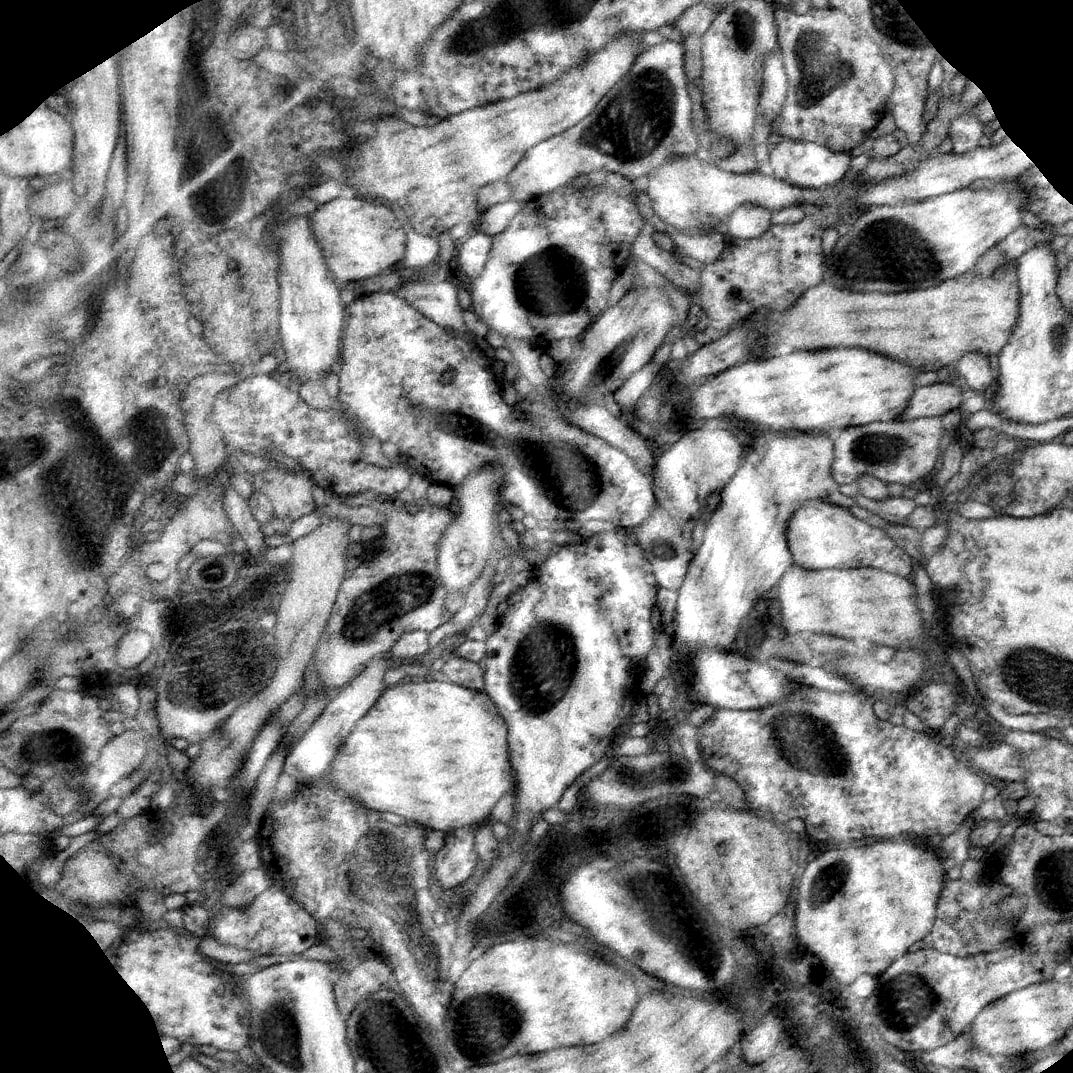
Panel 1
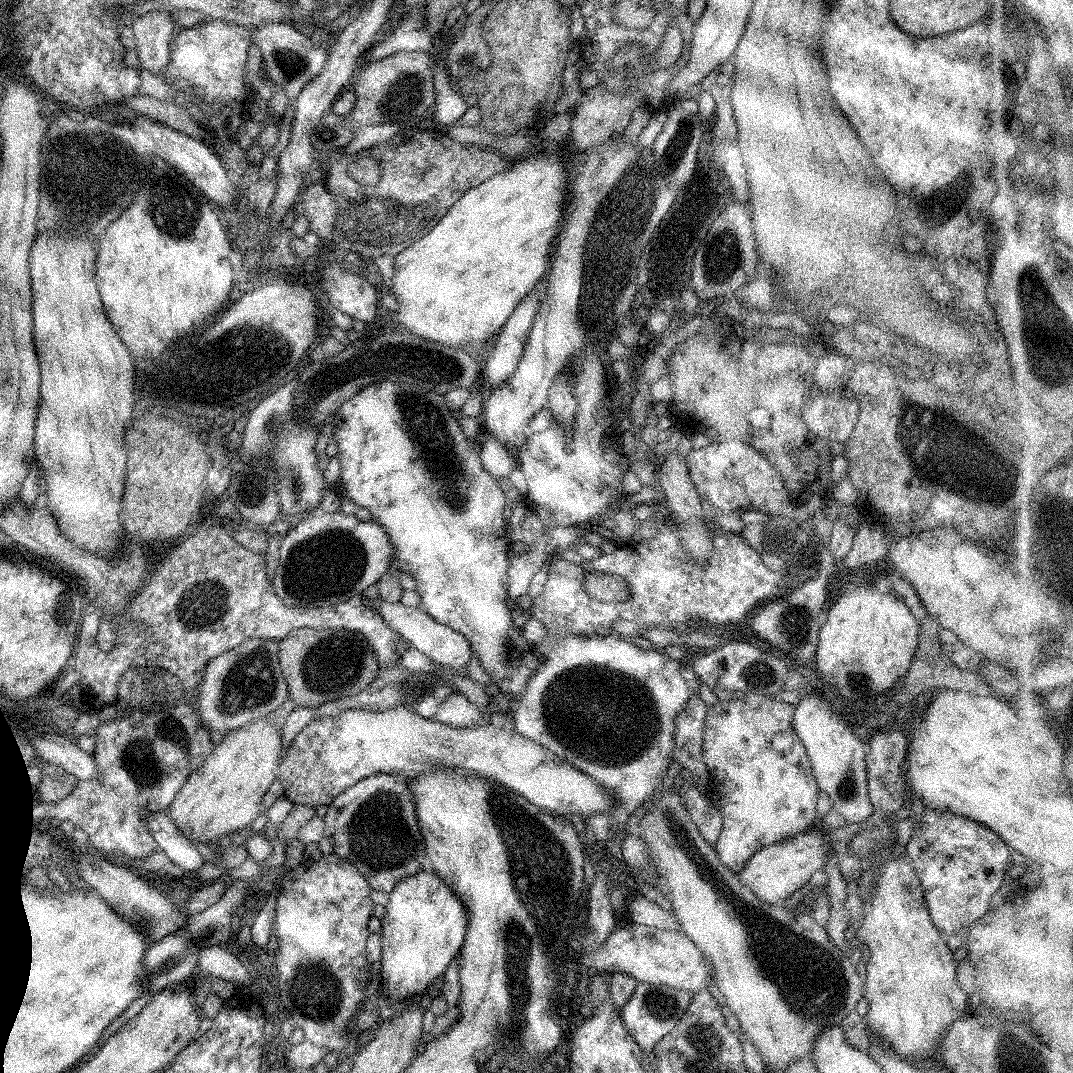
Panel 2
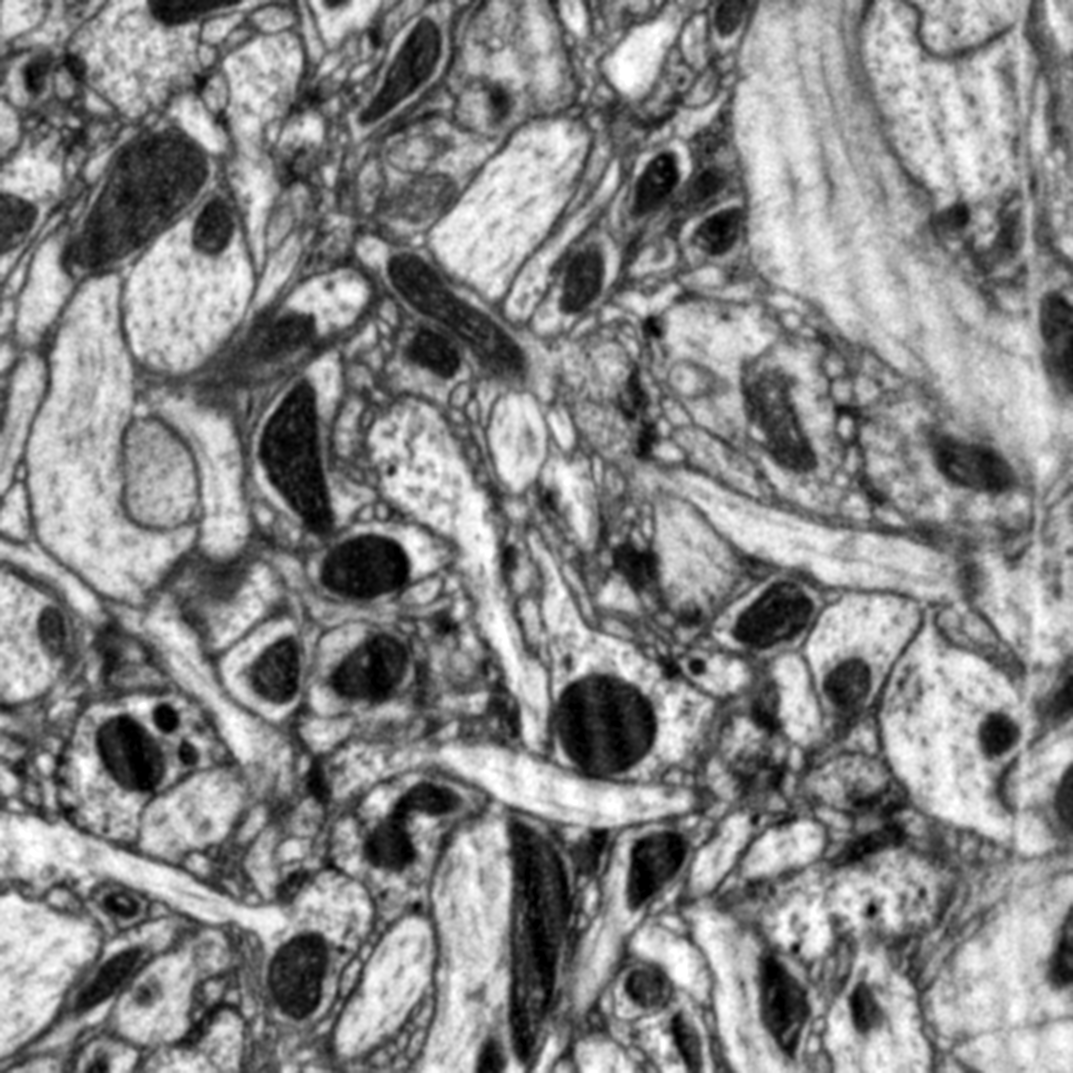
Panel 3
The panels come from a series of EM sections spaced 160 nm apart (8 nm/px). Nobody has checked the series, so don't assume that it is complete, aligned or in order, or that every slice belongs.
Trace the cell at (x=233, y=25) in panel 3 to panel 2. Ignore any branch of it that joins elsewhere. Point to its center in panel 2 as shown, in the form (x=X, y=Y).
(x=153, y=30)

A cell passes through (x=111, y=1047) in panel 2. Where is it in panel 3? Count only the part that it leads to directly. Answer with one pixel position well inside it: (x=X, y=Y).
(x=157, y=1008)

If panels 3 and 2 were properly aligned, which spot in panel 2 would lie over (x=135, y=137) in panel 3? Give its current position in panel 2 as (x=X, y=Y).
(x=69, y=124)

